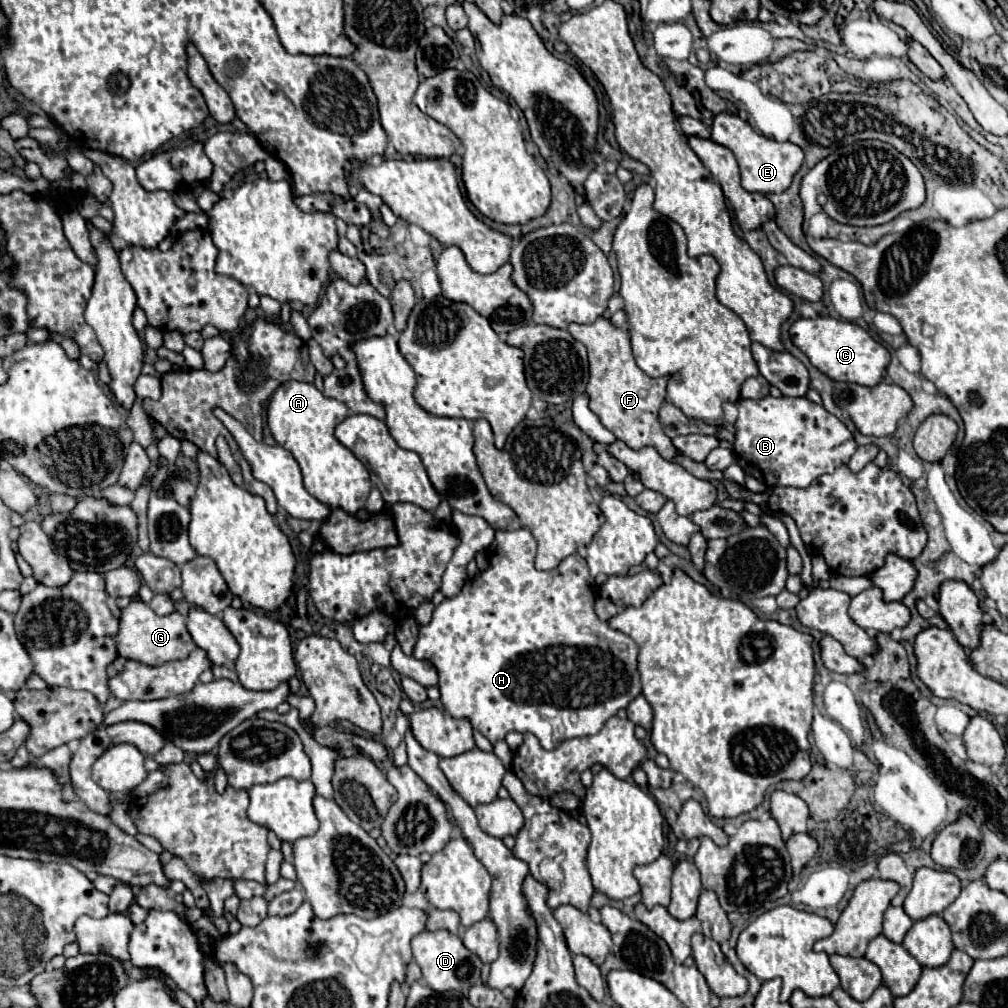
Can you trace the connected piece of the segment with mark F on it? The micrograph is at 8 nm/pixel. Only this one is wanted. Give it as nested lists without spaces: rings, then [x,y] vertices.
[[[599,317],[595,323],[591,325],[569,325],[567,331],[577,339],[581,341],[585,347],[587,347],[587,353],[589,353],[589,383],[587,383],[587,393],[589,393],[589,407],[591,411],[601,419],[601,423],[617,437],[621,439],[623,443],[627,443],[631,449],[641,449],[641,447],[655,447],[657,453],[663,457],[663,459],[673,459],[677,449],[673,447],[671,439],[663,433],[661,429],[661,423],[659,423],[659,407],[665,399],[665,389],[667,389],[667,377],[661,377],[661,379],[651,379],[647,377],[645,373],[641,373],[641,369],[637,367],[635,359],[633,359],[633,353],[631,353],[631,339],[629,339],[629,333],[625,329],[617,329],[609,319],[605,317]]]

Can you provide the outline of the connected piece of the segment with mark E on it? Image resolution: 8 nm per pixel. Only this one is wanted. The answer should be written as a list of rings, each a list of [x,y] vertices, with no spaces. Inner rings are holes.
[[[731,113],[715,115],[711,127],[711,139],[733,151],[741,167],[741,185],[751,193],[763,193],[763,195],[783,193],[791,185],[793,175],[799,171],[803,163],[803,151],[797,145],[779,143],[775,139],[755,133],[753,127],[747,121],[743,121],[739,115],[731,115]]]

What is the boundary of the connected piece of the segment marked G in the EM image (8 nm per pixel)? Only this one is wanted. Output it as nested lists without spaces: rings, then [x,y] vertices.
[[[133,599],[125,609],[121,609],[119,631],[117,631],[117,637],[113,637],[113,641],[117,641],[119,657],[133,659],[133,661],[139,661],[143,665],[153,665],[153,667],[163,665],[167,661],[175,661],[175,659],[185,659],[193,649],[197,649],[197,645],[193,643],[185,627],[185,617],[181,613],[175,611],[171,615],[159,617],[141,599]]]

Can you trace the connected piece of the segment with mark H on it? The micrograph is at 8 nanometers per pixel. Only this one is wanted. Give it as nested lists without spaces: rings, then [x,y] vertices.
[[[521,527],[517,531],[497,531],[495,541],[487,549],[489,569],[479,573],[471,581],[467,581],[459,595],[455,595],[453,599],[443,599],[443,603],[435,607],[431,623],[419,627],[419,639],[417,639],[413,655],[415,655],[415,659],[427,659],[435,665],[435,669],[439,673],[441,701],[443,701],[443,705],[445,705],[445,709],[449,711],[451,717],[467,719],[473,725],[473,729],[483,733],[491,743],[497,743],[499,739],[505,739],[505,735],[509,731],[517,731],[517,733],[533,733],[533,735],[537,735],[537,739],[541,741],[541,745],[545,749],[553,749],[557,743],[551,739],[551,723],[549,723],[551,719],[559,717],[565,725],[565,733],[563,733],[561,741],[563,739],[573,739],[573,737],[595,735],[605,725],[605,721],[609,717],[617,715],[619,709],[627,707],[641,693],[641,683],[639,683],[639,671],[637,671],[637,645],[635,645],[635,641],[629,635],[625,635],[617,629],[611,629],[609,623],[599,621],[599,617],[593,611],[593,601],[595,601],[595,595],[597,595],[597,583],[589,575],[587,561],[581,555],[575,553],[575,555],[569,555],[567,559],[563,559],[551,571],[537,571],[533,567],[535,549],[537,549],[537,541],[533,539],[533,535],[527,527]]]

